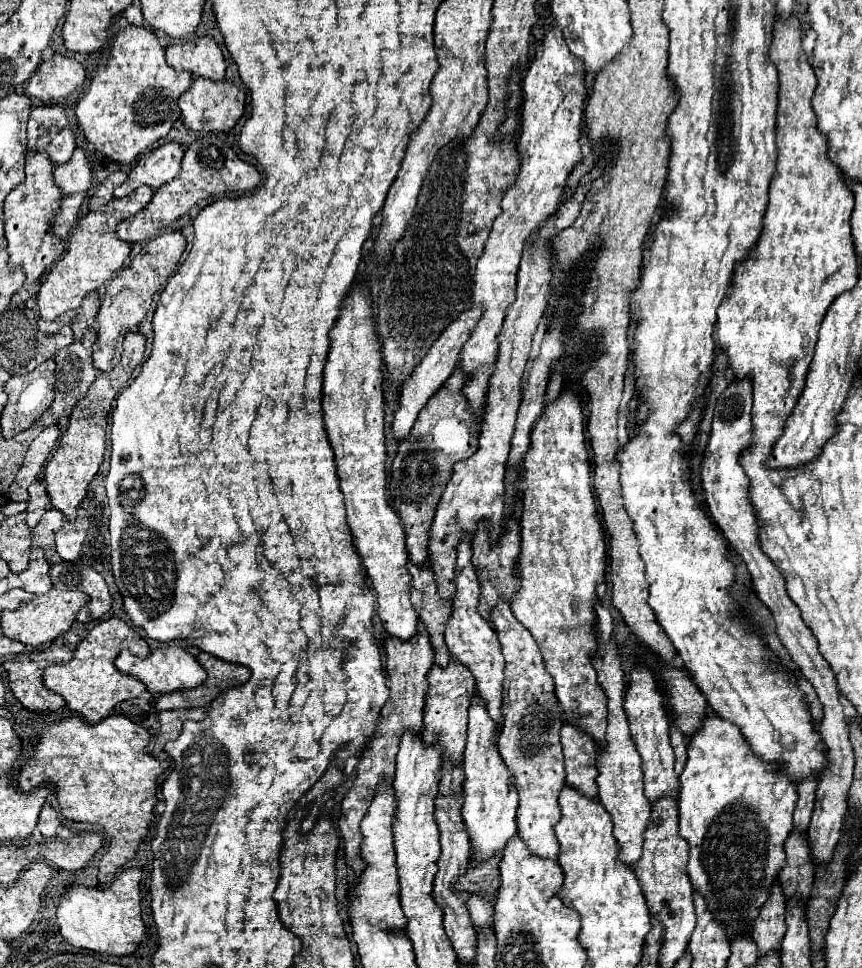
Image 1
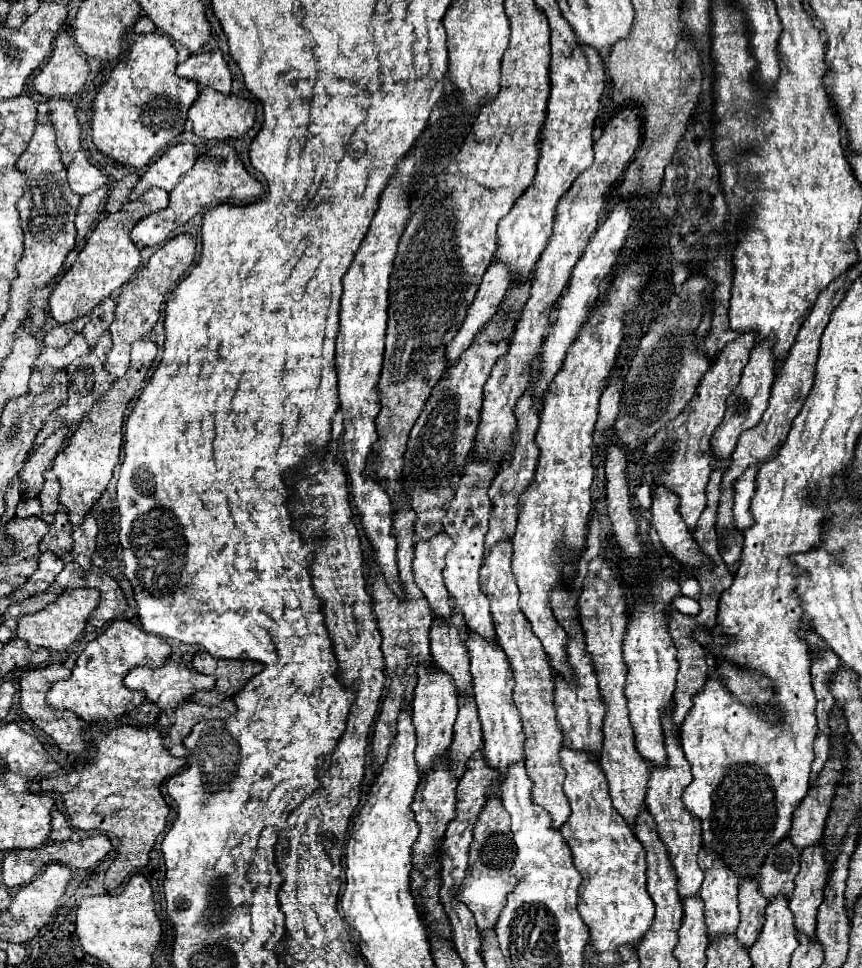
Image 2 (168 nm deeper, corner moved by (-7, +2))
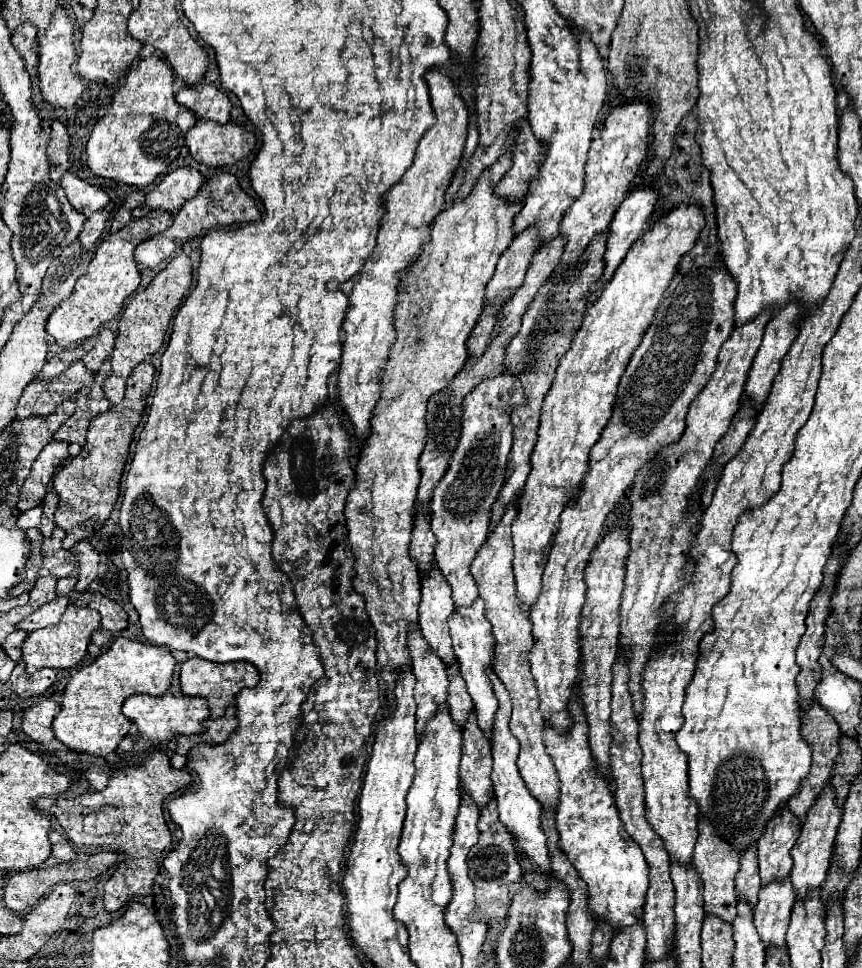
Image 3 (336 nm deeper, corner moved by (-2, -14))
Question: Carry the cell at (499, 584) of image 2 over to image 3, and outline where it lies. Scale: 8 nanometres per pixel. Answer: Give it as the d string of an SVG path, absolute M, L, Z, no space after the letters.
M517 504L505 512L505 516L499 520L495 530L487 536L485 546L479 548L477 558L471 564L471 574L475 578L475 584L479 588L479 596L485 602L485 616L493 626L493 636L495 636L495 662L493 670L499 676L499 680L505 684L511 702L513 702L513 714L509 728L515 734L515 738L521 744L519 752L519 772L521 778L525 780L529 792L537 798L541 808L547 810L557 810L559 806L559 778L557 770L545 752L545 742L543 742L543 730L545 730L545 720L539 712L537 704L537 688L533 684L533 676L529 672L529 652L533 648L533 636L531 636L531 622L529 616L519 608L517 598L515 598L515 580L513 580L513 544L511 544L511 522L517 516Z

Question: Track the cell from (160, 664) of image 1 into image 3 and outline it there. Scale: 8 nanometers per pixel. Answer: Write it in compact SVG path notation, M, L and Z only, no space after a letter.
M165 692L161 696L149 694L133 694L123 702L123 714L137 724L137 730L143 738L149 740L169 740L175 734L197 734L201 732L201 722L209 718L207 700L201 696L183 696Z

